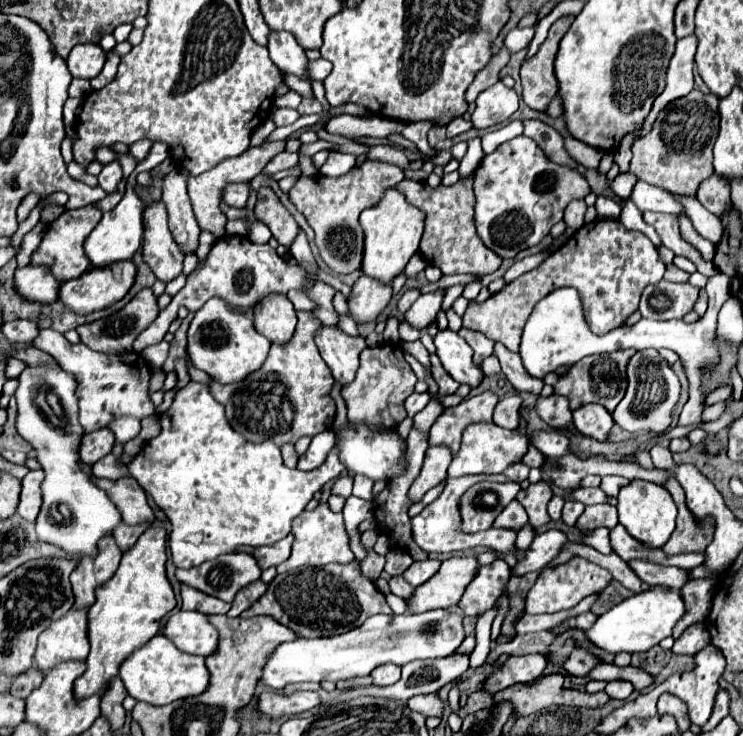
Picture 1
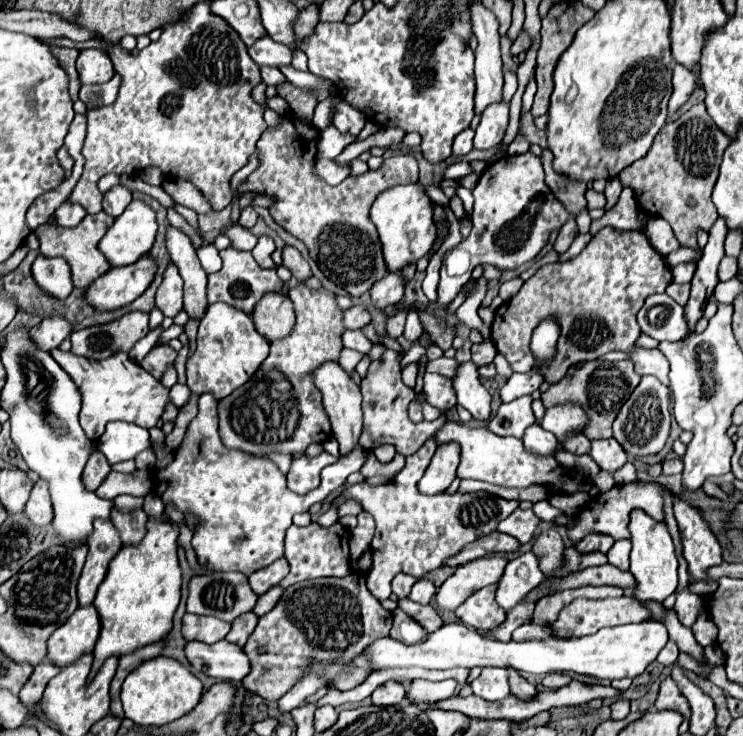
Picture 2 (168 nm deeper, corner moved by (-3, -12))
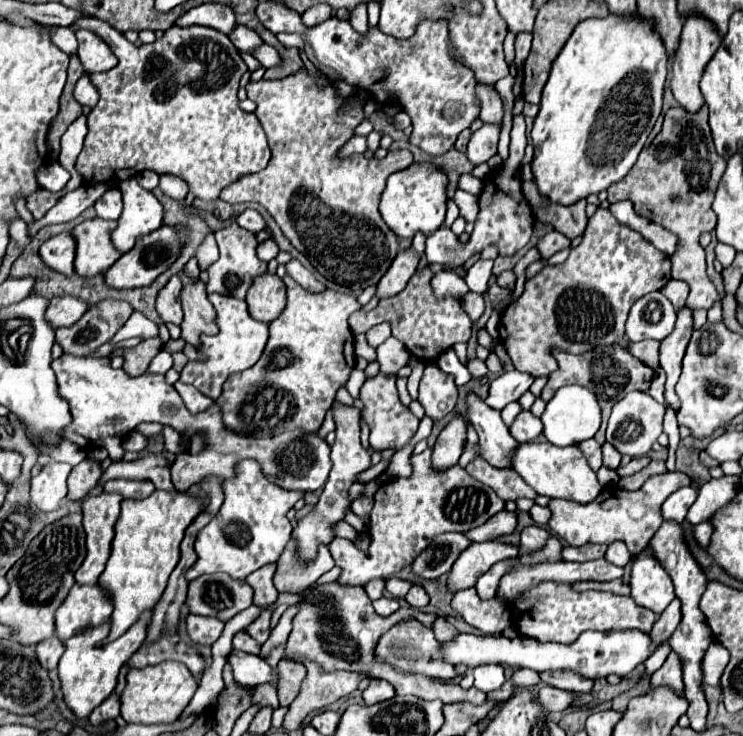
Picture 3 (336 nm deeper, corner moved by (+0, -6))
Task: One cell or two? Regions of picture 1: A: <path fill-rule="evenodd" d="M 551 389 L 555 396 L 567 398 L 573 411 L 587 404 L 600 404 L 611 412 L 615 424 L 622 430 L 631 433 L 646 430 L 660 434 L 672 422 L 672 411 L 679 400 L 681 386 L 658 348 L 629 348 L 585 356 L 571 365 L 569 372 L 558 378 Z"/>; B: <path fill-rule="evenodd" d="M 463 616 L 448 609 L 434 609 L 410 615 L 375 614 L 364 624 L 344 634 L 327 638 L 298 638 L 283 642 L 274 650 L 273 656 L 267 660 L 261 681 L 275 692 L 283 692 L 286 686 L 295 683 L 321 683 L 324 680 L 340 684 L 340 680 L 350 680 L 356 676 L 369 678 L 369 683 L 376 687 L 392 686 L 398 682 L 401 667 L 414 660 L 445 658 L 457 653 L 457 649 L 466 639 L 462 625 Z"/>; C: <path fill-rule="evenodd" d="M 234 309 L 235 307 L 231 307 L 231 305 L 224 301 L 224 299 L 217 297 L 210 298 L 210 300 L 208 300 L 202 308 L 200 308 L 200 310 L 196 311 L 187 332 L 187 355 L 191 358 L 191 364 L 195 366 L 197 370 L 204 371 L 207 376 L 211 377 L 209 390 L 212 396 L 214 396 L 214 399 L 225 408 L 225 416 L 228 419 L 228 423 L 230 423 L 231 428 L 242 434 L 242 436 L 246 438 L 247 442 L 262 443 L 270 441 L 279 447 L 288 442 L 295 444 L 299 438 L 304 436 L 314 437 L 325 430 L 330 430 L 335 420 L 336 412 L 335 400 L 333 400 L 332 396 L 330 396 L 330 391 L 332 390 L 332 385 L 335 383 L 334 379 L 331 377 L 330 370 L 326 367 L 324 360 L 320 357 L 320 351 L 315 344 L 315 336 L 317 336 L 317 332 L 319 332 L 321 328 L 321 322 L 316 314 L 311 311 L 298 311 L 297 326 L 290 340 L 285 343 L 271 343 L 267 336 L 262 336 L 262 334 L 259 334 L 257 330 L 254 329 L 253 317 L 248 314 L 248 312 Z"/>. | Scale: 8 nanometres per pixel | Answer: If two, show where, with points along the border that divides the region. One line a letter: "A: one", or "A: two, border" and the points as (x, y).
A: two, border (637, 350), (627, 361), (626, 389), (624, 394), (611, 412)
B: two, border (400, 667), (393, 663), (383, 663), (378, 665), (368, 675), (369, 677)
C: two, border (271, 343), (264, 361), (242, 379), (230, 383), (221, 383), (211, 379)

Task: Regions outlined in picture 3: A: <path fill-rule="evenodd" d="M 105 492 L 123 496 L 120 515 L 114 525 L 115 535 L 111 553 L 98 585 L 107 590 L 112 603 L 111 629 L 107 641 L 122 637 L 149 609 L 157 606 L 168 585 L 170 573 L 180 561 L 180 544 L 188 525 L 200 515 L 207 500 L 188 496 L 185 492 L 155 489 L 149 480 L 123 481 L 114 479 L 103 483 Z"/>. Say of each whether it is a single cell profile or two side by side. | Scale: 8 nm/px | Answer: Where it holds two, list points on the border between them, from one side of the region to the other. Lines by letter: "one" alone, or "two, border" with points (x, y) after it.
A: two, border (155, 489), (139, 499), (123, 499)

